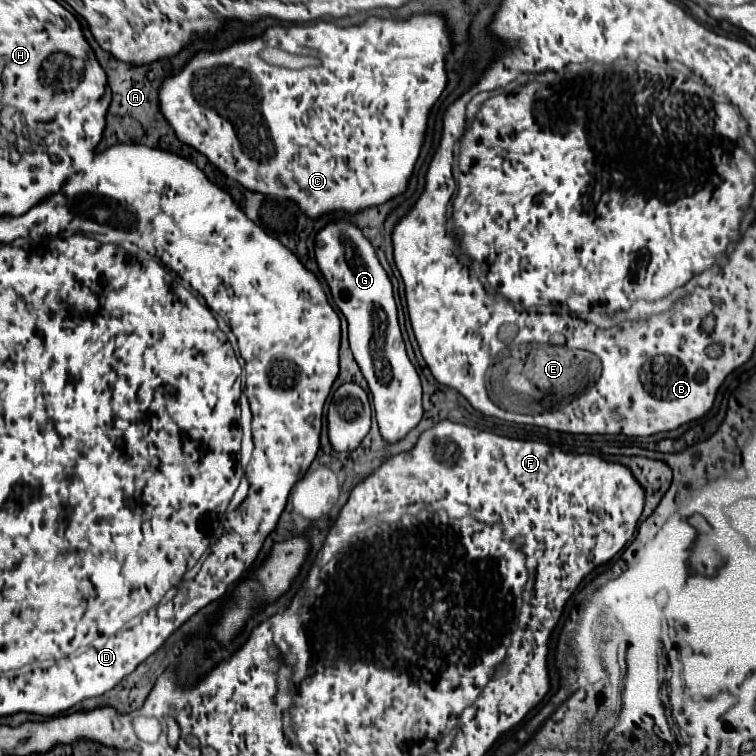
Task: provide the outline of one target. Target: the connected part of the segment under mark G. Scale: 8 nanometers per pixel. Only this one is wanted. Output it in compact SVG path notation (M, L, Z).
M332 220L314 238L314 254L324 274L334 304L348 320L348 338L354 358L374 396L380 436L386 444L396 444L422 420L420 376L406 354L402 342L392 282L378 262L374 246L350 220Z

